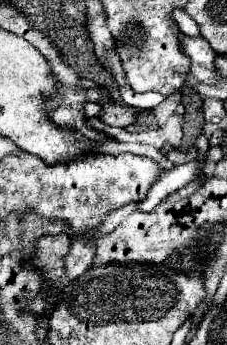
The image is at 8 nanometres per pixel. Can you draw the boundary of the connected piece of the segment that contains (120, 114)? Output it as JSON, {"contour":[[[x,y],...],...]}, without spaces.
{"contour":[[[98,86],[98,88],[87,90],[87,99],[89,101],[95,101],[103,107],[103,113],[99,115],[103,123],[111,125],[111,127],[127,127],[131,125],[135,118],[142,112],[141,109],[133,108],[124,104],[116,104],[110,96],[107,100],[103,100],[100,96],[100,91],[107,90],[104,86]]]}

